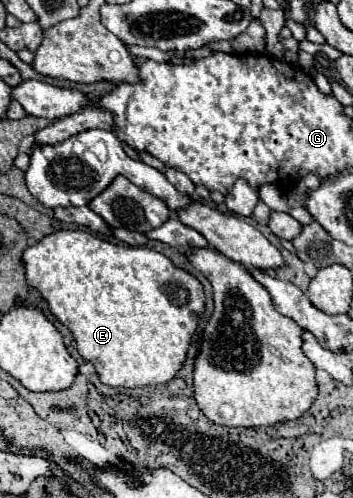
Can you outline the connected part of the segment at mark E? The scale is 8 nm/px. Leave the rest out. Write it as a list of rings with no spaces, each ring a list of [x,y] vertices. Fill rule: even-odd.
[[[56,231],[56,233],[50,233],[46,235],[44,239],[40,239],[36,245],[28,247],[22,255],[22,263],[24,263],[24,275],[26,275],[26,283],[30,287],[34,287],[40,297],[46,301],[50,313],[62,323],[66,325],[72,335],[74,335],[74,341],[76,341],[76,349],[78,353],[90,361],[94,367],[96,367],[96,373],[100,377],[100,381],[104,385],[112,385],[112,387],[144,387],[144,385],[160,385],[160,383],[168,383],[176,377],[178,369],[182,367],[184,359],[186,359],[186,351],[188,351],[188,345],[190,345],[190,337],[192,333],[196,331],[196,325],[198,325],[198,317],[204,313],[204,289],[200,285],[200,281],[186,273],[184,269],[178,269],[172,265],[172,261],[152,249],[146,249],[146,247],[128,247],[128,245],[116,245],[116,243],[110,243],[106,239],[100,239],[88,231]]]

